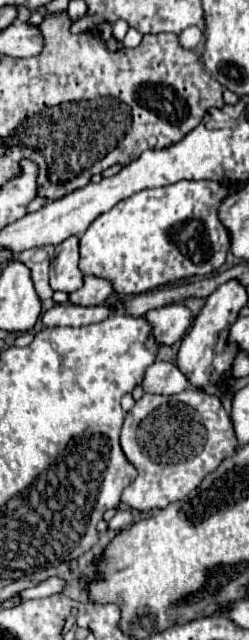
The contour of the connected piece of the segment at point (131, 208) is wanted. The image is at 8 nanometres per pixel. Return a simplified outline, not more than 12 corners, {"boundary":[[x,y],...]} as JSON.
{"boundary":[[181,180],[81,236],[79,270],[119,296],[215,272],[233,190]]}

